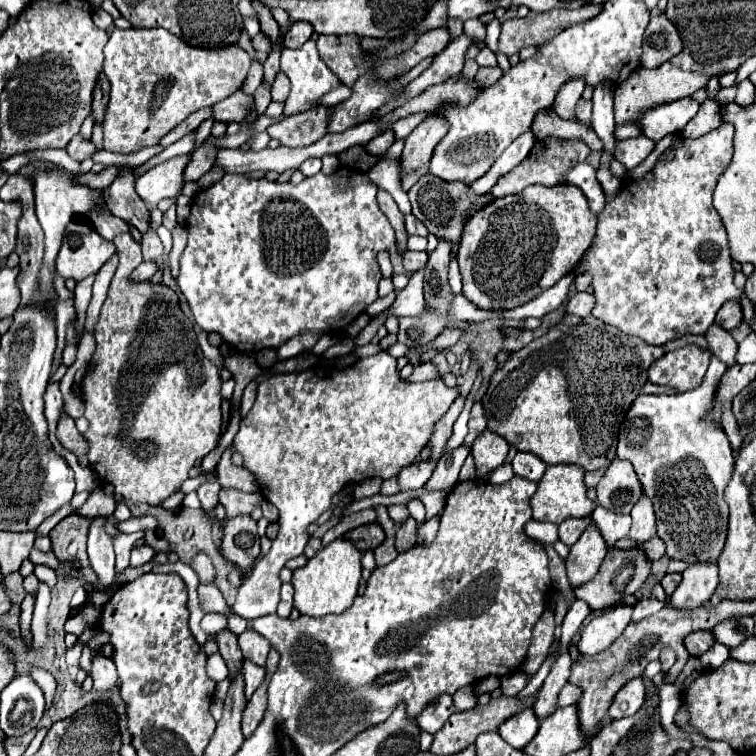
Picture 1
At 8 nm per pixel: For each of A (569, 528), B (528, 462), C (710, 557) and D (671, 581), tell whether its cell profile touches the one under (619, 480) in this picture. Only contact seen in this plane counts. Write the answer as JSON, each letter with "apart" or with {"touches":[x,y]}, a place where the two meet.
{"A":"apart","B":"apart","C":{"touches":[634,470]},"D":"apart"}

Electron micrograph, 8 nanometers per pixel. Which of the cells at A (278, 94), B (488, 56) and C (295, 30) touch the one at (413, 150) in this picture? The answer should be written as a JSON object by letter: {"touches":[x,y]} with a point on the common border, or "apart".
{"A":"apart","B":"apart","C":"apart"}

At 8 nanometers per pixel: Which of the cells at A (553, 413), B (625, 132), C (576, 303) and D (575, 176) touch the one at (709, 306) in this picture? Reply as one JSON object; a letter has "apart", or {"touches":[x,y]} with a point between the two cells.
{"A":{"touches":[625,333]},"B":"apart","C":{"touches":[593,304]},"D":{"touches":[603,206]}}

